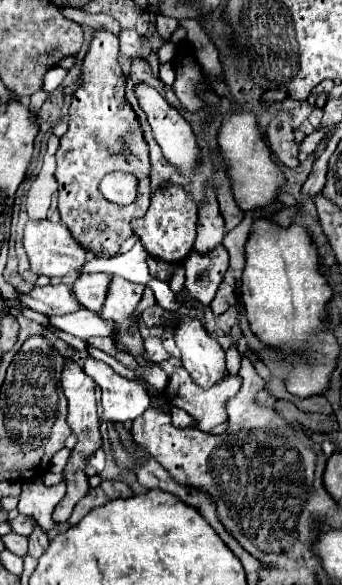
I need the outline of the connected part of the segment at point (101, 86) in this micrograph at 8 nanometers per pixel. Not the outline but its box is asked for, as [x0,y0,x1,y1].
[55,31,149,257]

